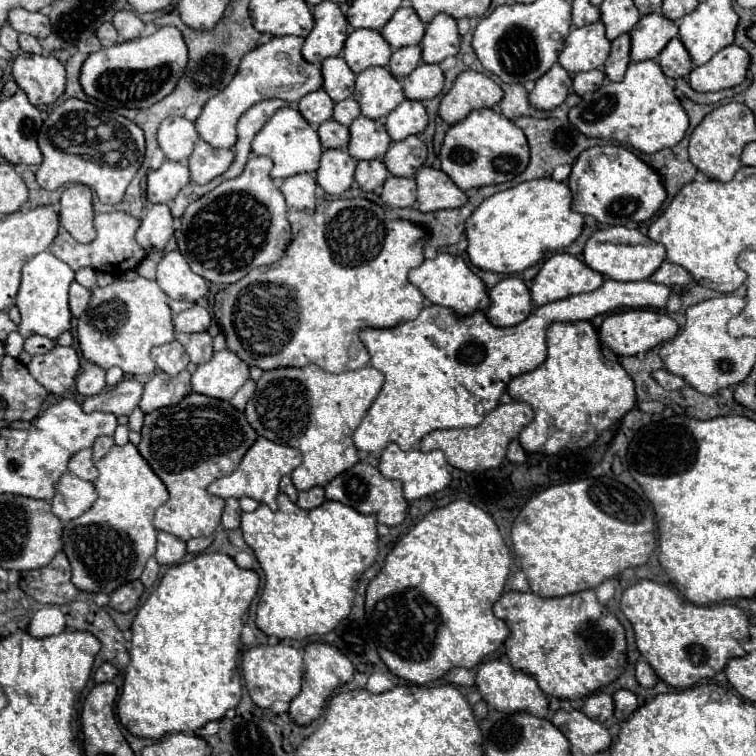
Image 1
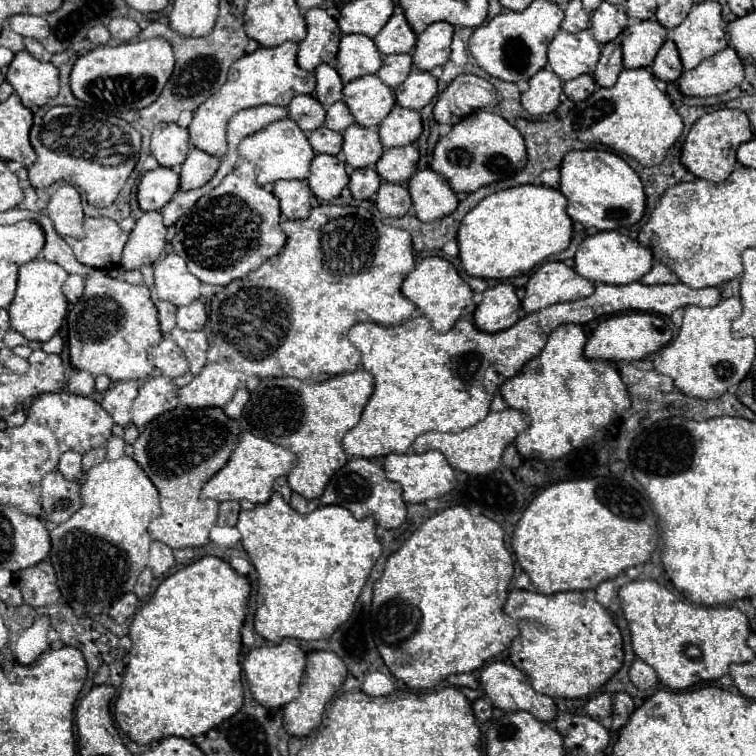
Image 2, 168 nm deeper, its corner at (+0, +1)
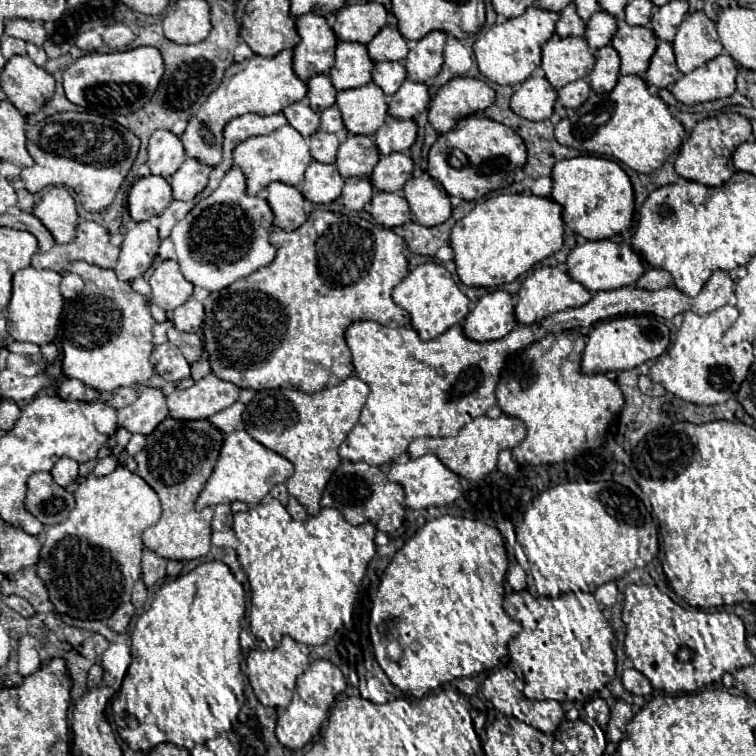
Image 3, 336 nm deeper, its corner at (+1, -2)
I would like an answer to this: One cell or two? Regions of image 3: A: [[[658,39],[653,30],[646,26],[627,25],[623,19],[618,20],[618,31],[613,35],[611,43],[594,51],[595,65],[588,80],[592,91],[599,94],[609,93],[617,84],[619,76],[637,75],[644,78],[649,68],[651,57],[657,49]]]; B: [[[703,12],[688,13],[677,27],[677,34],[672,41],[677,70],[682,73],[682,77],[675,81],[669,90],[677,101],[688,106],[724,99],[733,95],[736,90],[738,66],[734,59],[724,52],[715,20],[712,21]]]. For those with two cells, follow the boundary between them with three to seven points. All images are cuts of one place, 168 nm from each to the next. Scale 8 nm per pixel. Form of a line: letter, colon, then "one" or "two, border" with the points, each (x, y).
A: two, border (610, 44), (619, 58), (620, 75)
B: two, border (723, 52), (689, 72), (682, 74)

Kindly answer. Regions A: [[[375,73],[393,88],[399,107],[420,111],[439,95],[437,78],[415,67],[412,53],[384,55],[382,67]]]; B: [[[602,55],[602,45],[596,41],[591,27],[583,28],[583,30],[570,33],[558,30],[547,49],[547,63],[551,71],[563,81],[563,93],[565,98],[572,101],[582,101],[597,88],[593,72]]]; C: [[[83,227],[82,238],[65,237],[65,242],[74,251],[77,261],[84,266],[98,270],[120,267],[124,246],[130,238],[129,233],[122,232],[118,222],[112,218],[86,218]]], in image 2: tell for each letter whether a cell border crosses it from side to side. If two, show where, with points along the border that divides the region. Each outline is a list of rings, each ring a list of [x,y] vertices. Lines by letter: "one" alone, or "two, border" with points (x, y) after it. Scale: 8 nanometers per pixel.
A: two, border (415, 67), (405, 78), (393, 89)
B: two, border (592, 74), (581, 73), (576, 77), (563, 81)
C: one

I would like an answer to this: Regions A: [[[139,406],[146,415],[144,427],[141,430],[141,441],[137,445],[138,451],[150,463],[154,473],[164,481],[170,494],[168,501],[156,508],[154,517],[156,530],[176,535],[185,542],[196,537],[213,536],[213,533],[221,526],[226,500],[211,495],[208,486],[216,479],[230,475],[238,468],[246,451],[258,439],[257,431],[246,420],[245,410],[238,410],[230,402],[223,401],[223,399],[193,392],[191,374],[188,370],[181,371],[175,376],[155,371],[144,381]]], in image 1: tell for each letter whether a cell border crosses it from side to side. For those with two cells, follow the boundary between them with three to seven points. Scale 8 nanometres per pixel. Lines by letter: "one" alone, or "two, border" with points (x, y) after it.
A: two, border (192, 392), (190, 391), (174, 404), (161, 406), (146, 414)

